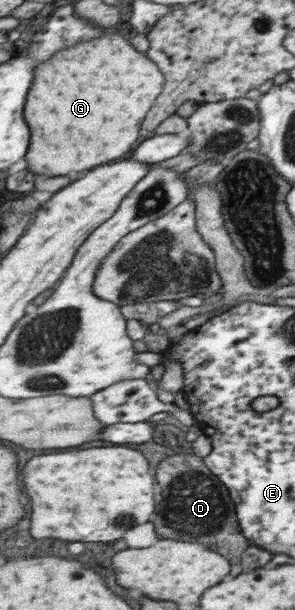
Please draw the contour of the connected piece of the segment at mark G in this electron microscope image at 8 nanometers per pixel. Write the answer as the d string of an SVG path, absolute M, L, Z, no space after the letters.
M109 34L59 50L59 54L53 54L35 68L35 82L31 84L31 94L27 94L27 122L31 122L31 130L35 130L35 138L31 138L31 158L27 158L29 170L45 176L65 176L111 162L133 150L139 140L141 122L162 92L164 82L164 74L155 62L137 52L123 36Z

